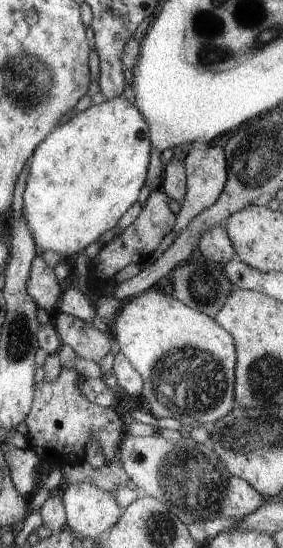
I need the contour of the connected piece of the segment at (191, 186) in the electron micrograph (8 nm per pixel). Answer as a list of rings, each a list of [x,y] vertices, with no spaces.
[[[209,144],[208,146],[195,145],[186,155],[184,155],[184,165],[186,172],[186,193],[182,200],[180,212],[178,212],[174,229],[174,234],[178,235],[200,212],[213,206],[220,197],[228,179],[227,169],[229,164],[226,163],[224,150],[220,146]]]

